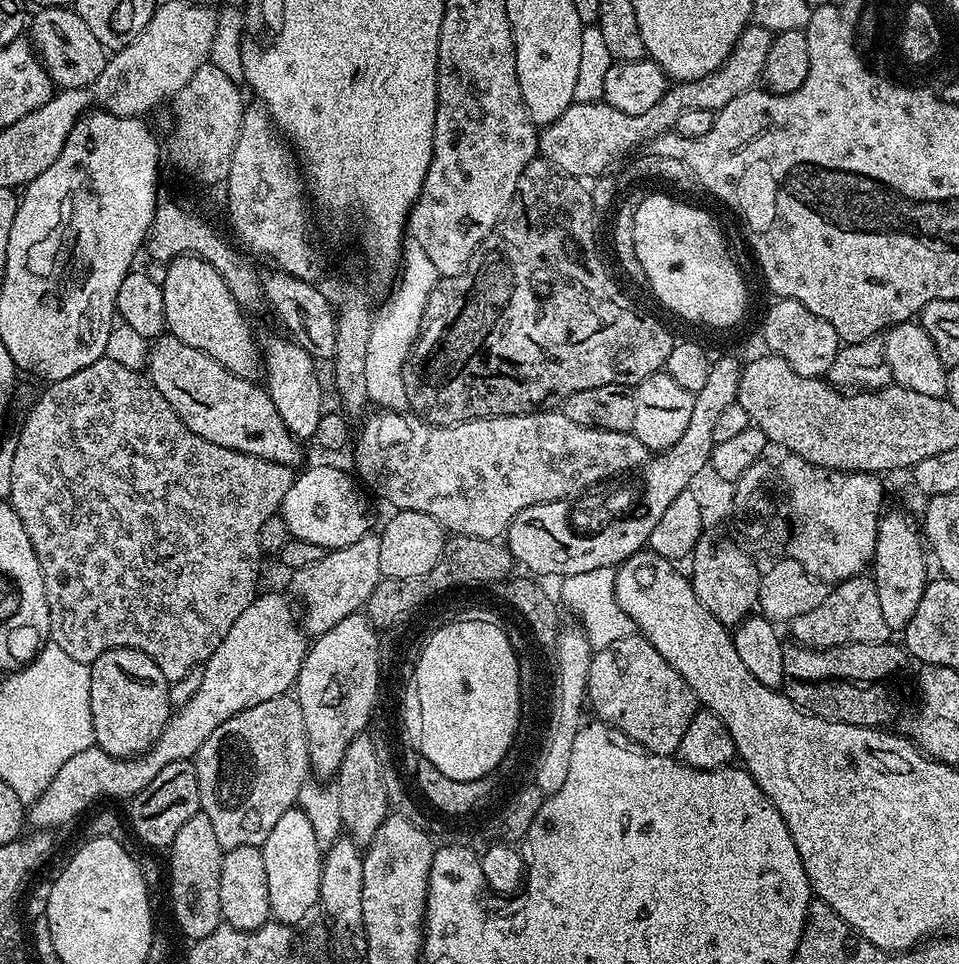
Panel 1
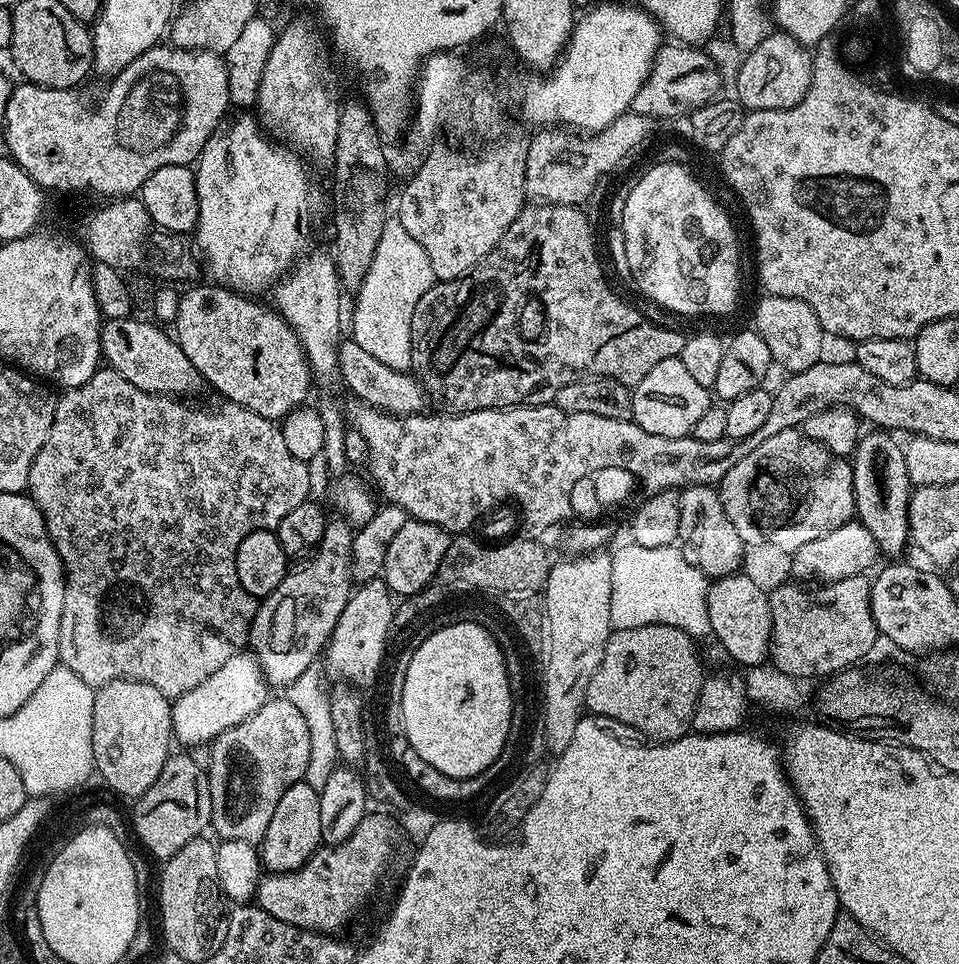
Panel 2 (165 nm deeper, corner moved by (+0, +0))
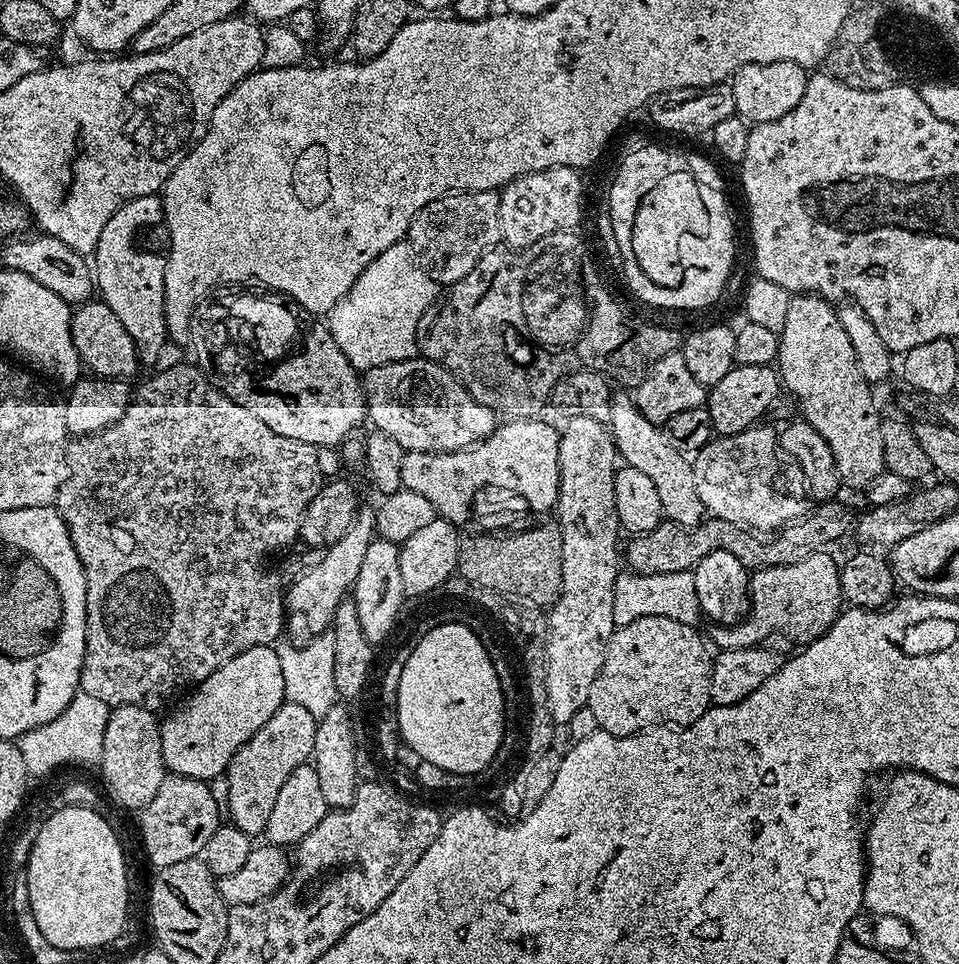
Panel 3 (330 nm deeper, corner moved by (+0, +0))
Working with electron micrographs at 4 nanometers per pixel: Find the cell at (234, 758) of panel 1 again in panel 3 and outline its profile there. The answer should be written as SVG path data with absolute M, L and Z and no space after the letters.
M287 702L256 731L248 741L234 754L228 763L226 781L228 780L227 819L238 830L247 836L259 837L263 833L266 822L270 822L270 813L274 811L274 802L278 798L278 790L282 790L282 782L298 770L298 766L309 763L314 750L314 736L318 718L310 714L302 706L294 706Z

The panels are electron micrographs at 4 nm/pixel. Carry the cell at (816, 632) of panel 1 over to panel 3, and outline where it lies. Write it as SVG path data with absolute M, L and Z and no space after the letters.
M831 551L810 554L802 562L790 566L758 568L750 576L748 615L731 626L716 626L711 630L711 643L720 650L738 650L763 645L771 636L789 636L796 646L811 644L828 631L842 611L841 565L836 564Z

